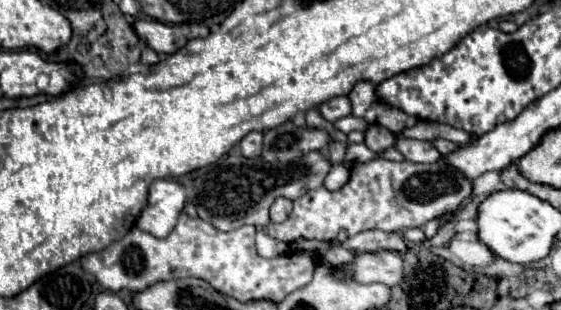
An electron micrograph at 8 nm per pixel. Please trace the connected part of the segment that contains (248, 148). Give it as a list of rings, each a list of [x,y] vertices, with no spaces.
[[[249,132],[241,142],[239,142],[241,154],[247,158],[259,158],[261,148],[263,148],[263,132]]]

